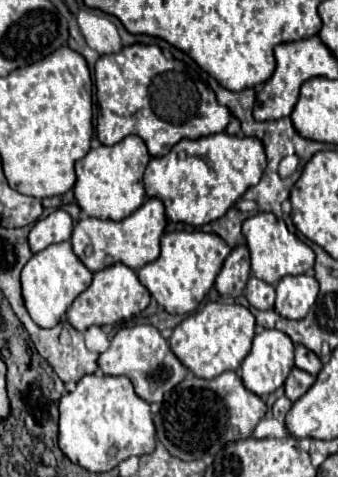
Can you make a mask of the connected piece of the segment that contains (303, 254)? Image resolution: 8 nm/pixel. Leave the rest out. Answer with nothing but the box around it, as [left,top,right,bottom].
[243,213,315,285]

